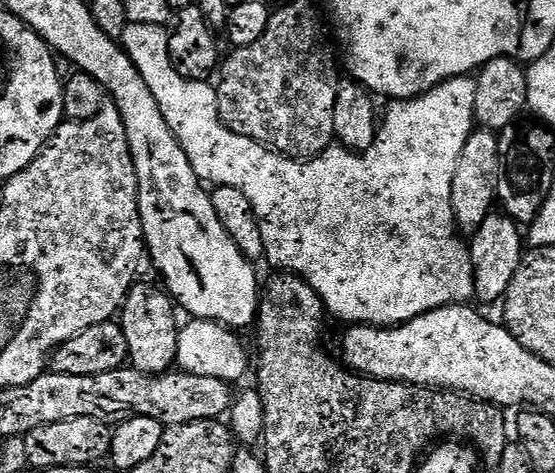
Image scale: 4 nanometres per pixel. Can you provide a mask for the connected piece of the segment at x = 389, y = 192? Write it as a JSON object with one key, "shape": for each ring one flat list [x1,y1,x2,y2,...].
{"shape":[[129,23,119,38,119,44,125,50,125,54,135,63,139,75,143,75,143,83,151,87,151,95,155,95,155,103,159,103,159,111,163,111,163,119,167,119,167,127,177,136,178,143,183,147,195,175,203,183,216,187,226,185,235,187,247,195,247,199,253,208,253,214,261,223,261,238,265,248,264,260,269,260,271,264,277,265,278,270,286,273,295,273,301,277,311,288,321,297,326,310,343,320,349,321,353,325,376,325,378,327,392,327,401,325,404,321,415,319,427,311,442,309,445,305,461,303,468,298,472,292,472,266,469,260,469,251,466,242,461,242,460,236,455,234,455,223,448,213,449,195,453,186,453,176,457,170,457,164,461,158,463,147,469,142,470,133,475,129,475,118,473,116,473,103,475,101,475,91,477,90,476,80,468,76,453,77,450,81,444,81,442,85,436,85,433,89,428,89,425,93,420,93,418,97,408,99,393,99,388,102,389,110,383,113,377,126,377,134,373,142,364,151,354,151,346,149,340,143,334,143,326,147,322,153,316,157,308,159,294,159,282,157,280,153,247,139,243,135,235,135,226,127,219,114,217,114,217,91,208,80,189,81,183,75,177,73,177,69,171,63,169,54,169,35,164,24,152,25,151,23]]}

